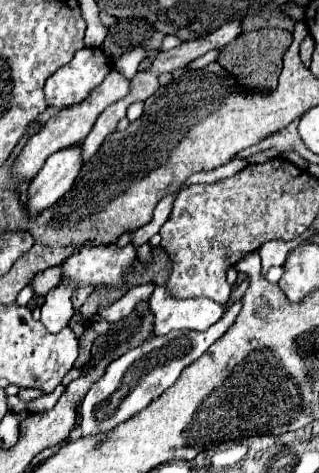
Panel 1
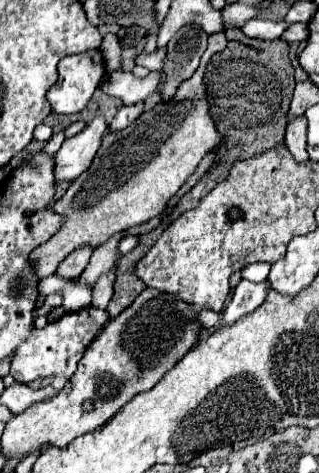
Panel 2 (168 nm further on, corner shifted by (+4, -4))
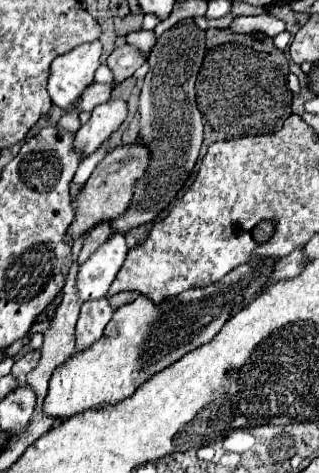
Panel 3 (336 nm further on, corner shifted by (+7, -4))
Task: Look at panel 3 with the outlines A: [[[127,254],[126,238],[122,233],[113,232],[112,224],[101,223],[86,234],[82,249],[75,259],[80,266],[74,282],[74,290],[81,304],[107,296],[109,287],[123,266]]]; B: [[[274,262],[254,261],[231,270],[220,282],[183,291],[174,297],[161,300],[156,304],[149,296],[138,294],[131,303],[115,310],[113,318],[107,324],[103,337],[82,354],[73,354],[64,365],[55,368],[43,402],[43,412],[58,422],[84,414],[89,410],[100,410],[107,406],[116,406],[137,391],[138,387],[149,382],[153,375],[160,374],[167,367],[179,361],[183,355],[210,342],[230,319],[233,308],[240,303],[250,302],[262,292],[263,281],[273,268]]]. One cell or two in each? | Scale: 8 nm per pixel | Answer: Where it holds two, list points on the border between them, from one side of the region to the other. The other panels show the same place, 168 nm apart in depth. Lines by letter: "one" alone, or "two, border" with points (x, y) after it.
A: two, border (113, 232), (96, 249), (80, 266)
B: one

